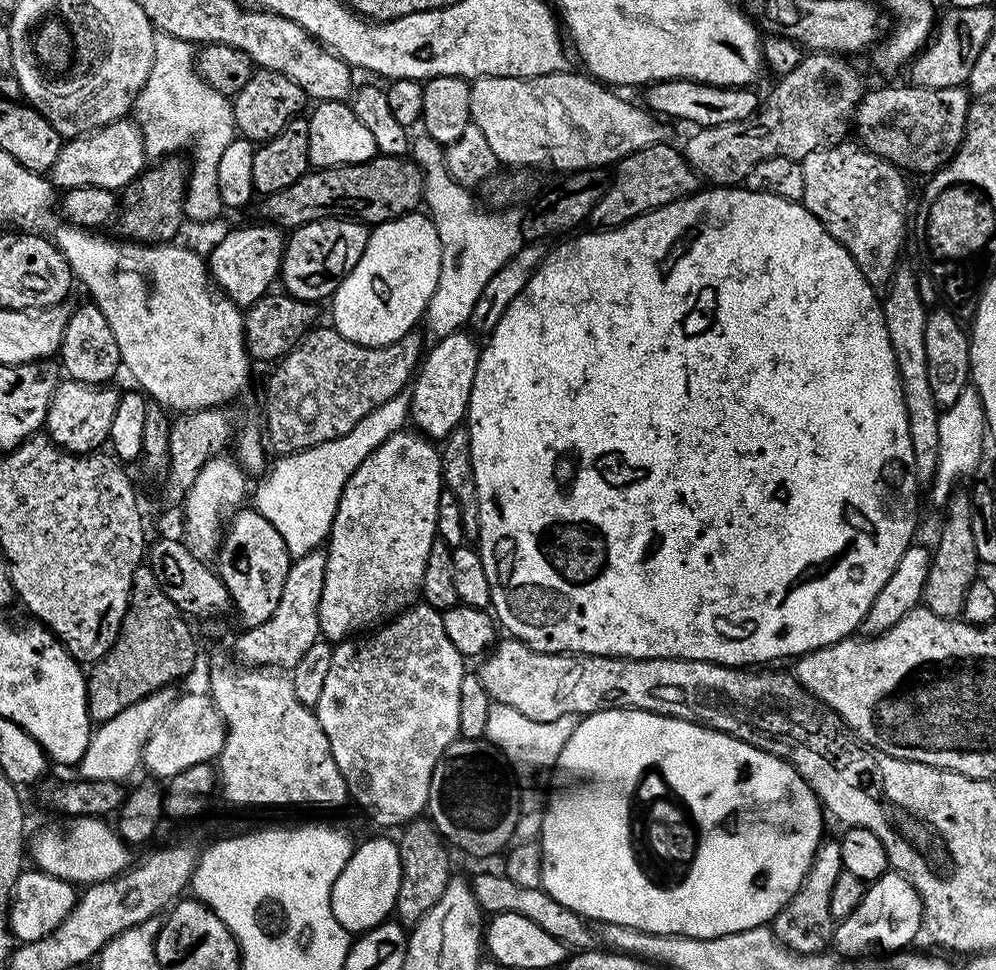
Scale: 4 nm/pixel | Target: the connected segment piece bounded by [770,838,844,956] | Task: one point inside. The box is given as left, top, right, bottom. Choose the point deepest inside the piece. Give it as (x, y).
(805, 925)

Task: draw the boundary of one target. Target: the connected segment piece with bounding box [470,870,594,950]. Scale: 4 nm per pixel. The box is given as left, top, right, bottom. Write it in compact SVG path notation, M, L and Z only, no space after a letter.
M503 871L480 872L470 880L472 893L478 902L481 913L497 916L498 914L522 914L522 918L530 918L546 934L554 934L558 942L562 942L569 950L583 950L593 947L594 932L584 917L562 906L562 902L554 902L550 894L544 891L543 887L530 888L528 886L518 886L515 882L510 882L510 878L504 875Z

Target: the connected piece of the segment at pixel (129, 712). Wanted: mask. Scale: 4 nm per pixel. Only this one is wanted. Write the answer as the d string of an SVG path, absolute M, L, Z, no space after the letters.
M171 687L162 688L159 692L142 698L142 702L134 702L116 714L105 724L99 725L92 733L92 741L86 746L86 754L82 754L78 765L79 779L87 782L90 780L119 780L127 781L127 776L137 767L141 767L144 758L144 747L150 734L158 726L158 722L172 705L174 692Z

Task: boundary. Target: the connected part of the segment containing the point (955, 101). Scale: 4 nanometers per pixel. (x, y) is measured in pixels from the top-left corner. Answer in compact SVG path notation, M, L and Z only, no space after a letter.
M907 83L896 84L893 88L876 88L865 91L854 113L855 139L868 152L878 158L889 160L895 168L908 172L931 174L948 164L964 143L964 127L968 121L970 93L967 87L946 86L945 88L918 88Z

